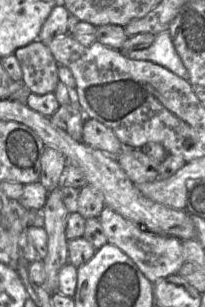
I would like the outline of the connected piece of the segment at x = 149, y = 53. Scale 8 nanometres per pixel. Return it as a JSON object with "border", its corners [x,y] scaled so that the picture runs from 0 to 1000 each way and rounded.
{"border":[[[820,101],[766,111],[732,153],[629,166],[610,179],[639,195],[746,202],[805,218],[888,257],[922,261],[922,238],[859,169]]]}

